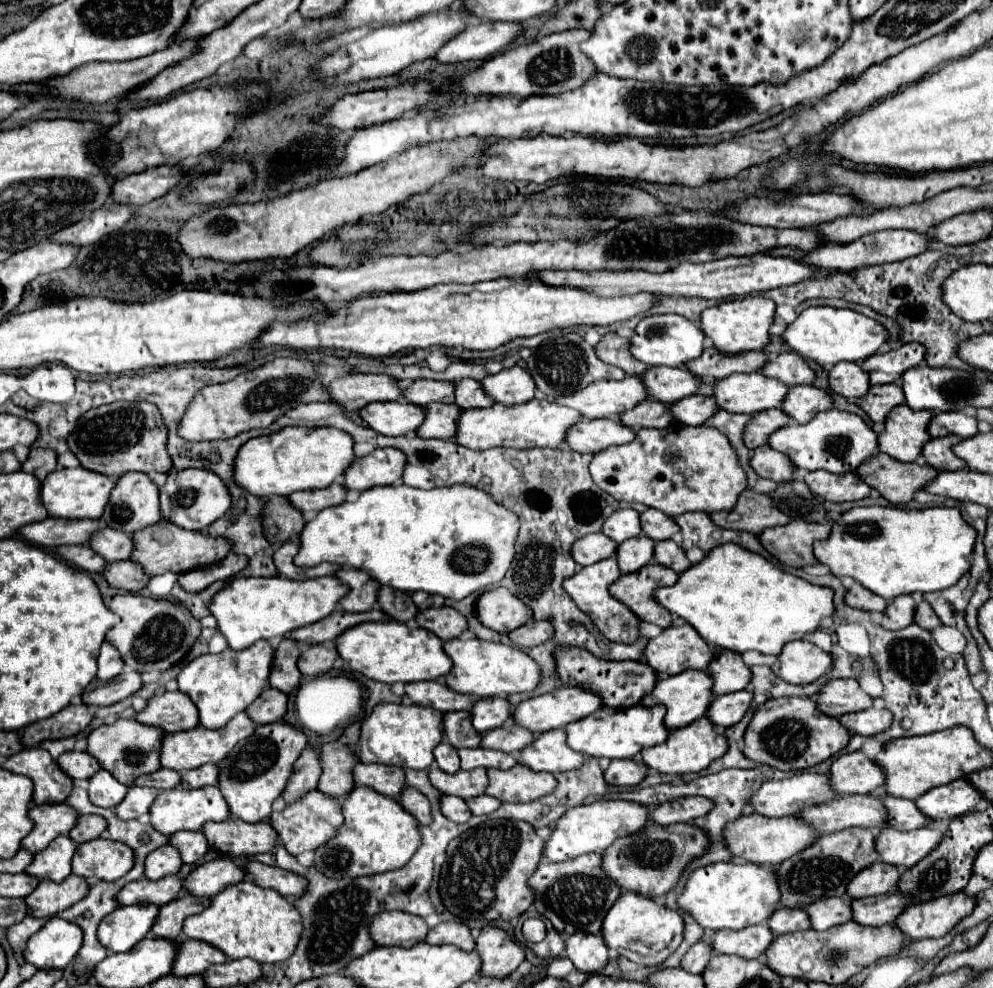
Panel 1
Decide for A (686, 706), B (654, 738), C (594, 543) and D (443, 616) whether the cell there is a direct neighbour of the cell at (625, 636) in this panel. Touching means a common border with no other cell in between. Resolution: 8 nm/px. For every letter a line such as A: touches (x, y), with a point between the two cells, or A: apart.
A: apart
B: apart
C: touches (596, 562)
D: apart

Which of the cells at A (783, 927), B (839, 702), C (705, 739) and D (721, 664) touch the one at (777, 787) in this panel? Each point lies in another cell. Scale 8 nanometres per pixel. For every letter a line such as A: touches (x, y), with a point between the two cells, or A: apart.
A: apart
B: apart
C: apart
D: apart

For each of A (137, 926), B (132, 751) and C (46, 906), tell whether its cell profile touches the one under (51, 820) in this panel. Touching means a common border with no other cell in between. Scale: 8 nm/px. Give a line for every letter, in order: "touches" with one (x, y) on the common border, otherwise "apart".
A: apart
B: apart
C: apart

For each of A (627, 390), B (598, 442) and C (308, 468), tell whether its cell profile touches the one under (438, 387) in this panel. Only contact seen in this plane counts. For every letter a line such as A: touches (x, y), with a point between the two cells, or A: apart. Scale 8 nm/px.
A: apart
B: apart
C: apart

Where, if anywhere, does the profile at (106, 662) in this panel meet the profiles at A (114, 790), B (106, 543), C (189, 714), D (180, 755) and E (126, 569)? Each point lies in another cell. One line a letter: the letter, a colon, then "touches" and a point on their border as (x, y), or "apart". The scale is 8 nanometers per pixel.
A: apart
B: apart
C: apart
D: apart
E: apart

